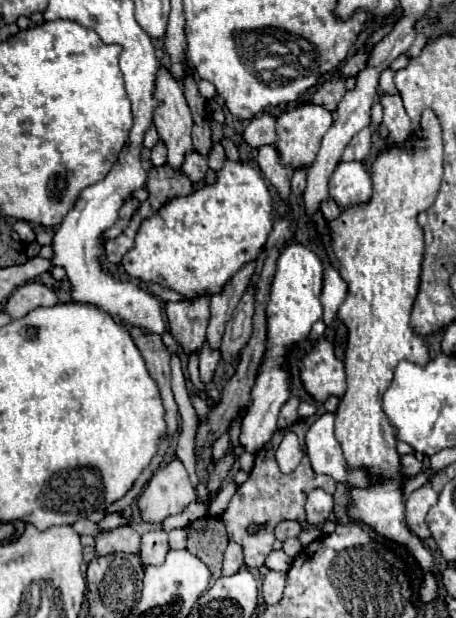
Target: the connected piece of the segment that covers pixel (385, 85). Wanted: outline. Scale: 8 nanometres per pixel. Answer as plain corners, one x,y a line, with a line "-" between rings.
384,70
382,74
380,74
380,92
384,92
384,94
398,94
398,90
396,90
396,86
394,86
394,70

